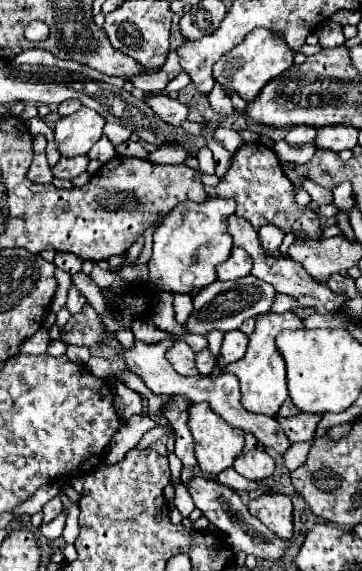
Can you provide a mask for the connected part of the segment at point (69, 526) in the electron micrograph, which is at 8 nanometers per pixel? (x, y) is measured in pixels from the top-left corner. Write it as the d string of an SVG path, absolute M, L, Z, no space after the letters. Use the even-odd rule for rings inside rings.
M60 491L59 497L63 502L63 506L67 508L68 515L66 524L62 533L62 537L64 538L67 544L73 544L79 535L79 514L80 509L78 505L72 504L73 502L65 496L66 494L63 491Z

